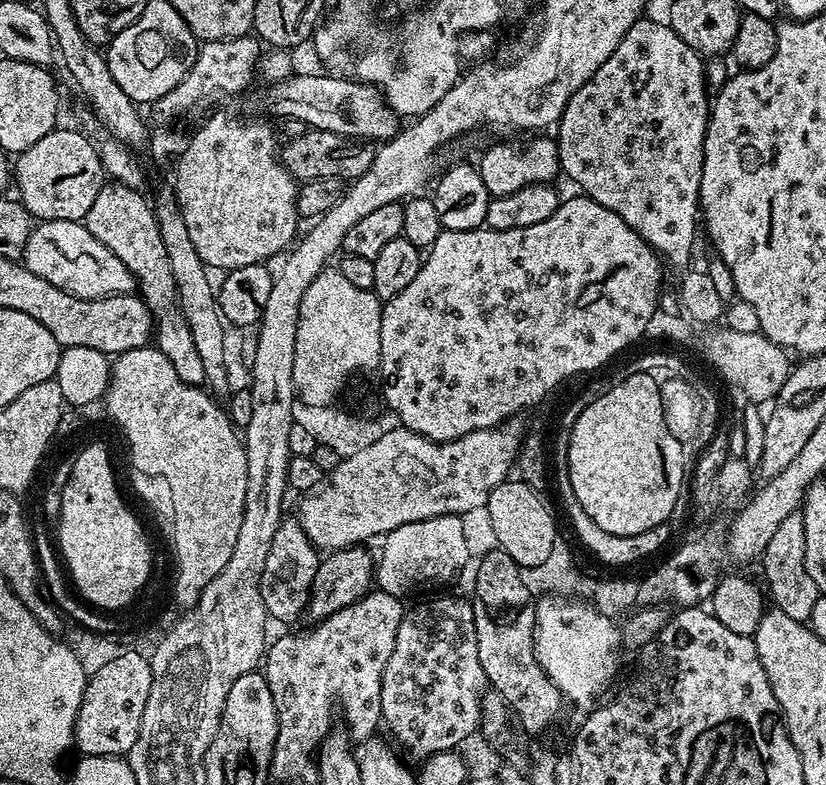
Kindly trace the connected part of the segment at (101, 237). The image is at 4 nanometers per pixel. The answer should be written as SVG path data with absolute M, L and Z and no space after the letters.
M106 182L98 190L98 198L94 198L94 206L90 206L82 223L94 238L98 238L98 242L102 242L102 246L114 250L114 254L122 258L122 266L136 276L139 295L152 311L155 347L170 358L170 366L174 366L184 384L200 386L205 383L202 358L198 350L194 350L190 326L178 303L174 270L170 270L170 258L166 258L162 234L158 234L156 213L149 197L147 200L144 194L125 184Z

